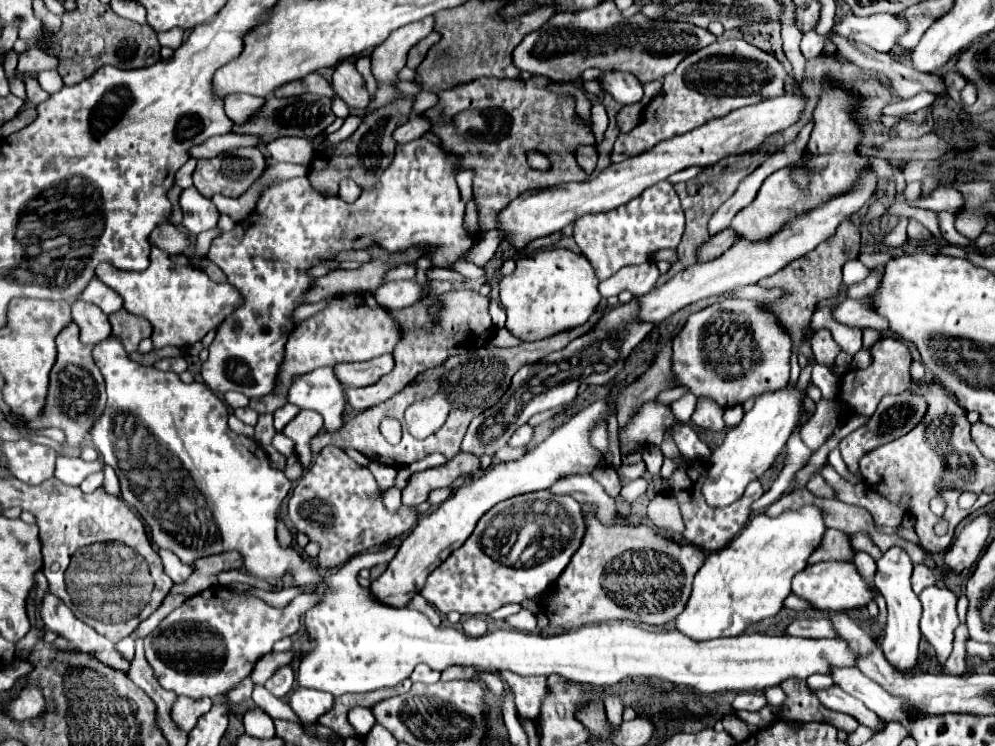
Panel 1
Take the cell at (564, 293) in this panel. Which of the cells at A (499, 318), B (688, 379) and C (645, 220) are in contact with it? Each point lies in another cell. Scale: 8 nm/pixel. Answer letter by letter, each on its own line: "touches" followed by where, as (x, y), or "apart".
A: touches (505, 313)
B: apart
C: touches (591, 266)

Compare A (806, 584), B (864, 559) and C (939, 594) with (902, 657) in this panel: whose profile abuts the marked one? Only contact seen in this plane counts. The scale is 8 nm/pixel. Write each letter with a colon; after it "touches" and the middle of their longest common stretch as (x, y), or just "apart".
A: touches (886, 607)
B: touches (874, 576)
C: touches (920, 617)

